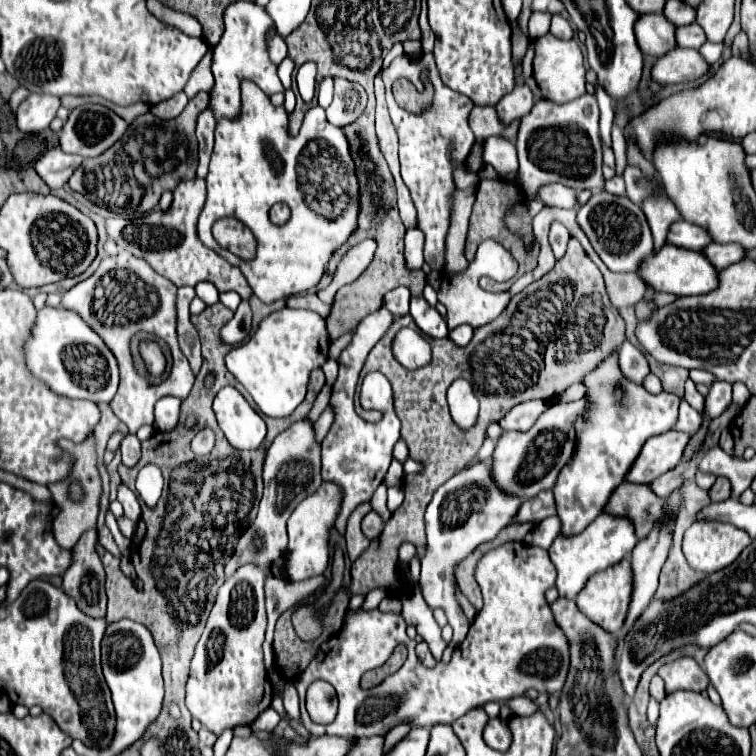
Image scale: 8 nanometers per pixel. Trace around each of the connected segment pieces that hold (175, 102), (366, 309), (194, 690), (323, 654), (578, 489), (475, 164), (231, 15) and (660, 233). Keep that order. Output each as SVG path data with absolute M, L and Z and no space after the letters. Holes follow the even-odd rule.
M179 92L179 94L175 94L173 98L163 100L163 102L155 104L155 106L151 106L149 110L151 110L151 114L155 114L155 116L159 116L159 118L163 118L163 120L167 120L167 118L177 118L177 116L183 112L183 108L187 106L187 102L189 102L189 98L185 96L185 92Z
M349 136L349 146L351 146L351 158L355 160L355 172L359 178L359 220L357 220L357 228L353 230L349 240L331 254L325 276L323 276L323 284L329 284L337 262L353 244L361 242L363 238L373 238L373 240L377 240L377 250L375 250L375 256L373 256L373 262L369 264L369 268L353 284L347 284L339 290L339 332L341 332L341 336L347 334L351 328L357 328L357 324L365 316L379 310L383 296L389 290L393 290L397 286L407 286L412 296L421 296L427 283L427 276L422 269L413 271L405 266L405 256L403 256L405 226L397 212L397 194L395 194L393 176L389 172L387 160L383 158L383 154L379 150L377 136Z
M253 564L239 568L231 578L227 578L225 584L219 588L217 602L211 608L207 626L195 646L195 654L189 668L185 704L191 716L197 718L215 736L219 736L225 728L249 726L265 708L271 706L271 700L273 700L273 688L267 678L267 672L263 666L263 652L261 652L265 626L267 626L263 580L265 580L265 574Z
M507 542L491 552L487 552L479 564L475 578L483 592L483 610L475 616L469 634L461 646L455 648L453 658L449 664L439 662L435 668L423 668L415 656L415 640L407 638L405 634L405 620L401 612L381 612L375 610L347 610L343 618L341 630L329 638L329 642L321 644L319 654L315 660L303 670L299 680L295 682L299 698L301 698L301 720L309 732L317 736L343 736L343 738L359 738L359 736L385 736L393 726L409 722L413 726L431 726L431 724L451 724L465 712L477 708L485 702L505 702L509 698L525 694L529 688L539 692L557 694L563 688L567 668L569 668L569 652L567 652L567 638L563 636L561 628L555 626L553 612L545 600L547 588L555 586L555 566L549 560L549 552L537 546L527 546L523 542ZM397 644L407 646L407 660L405 664L391 676L387 676L379 686L371 690L363 690L360 681L364 673L373 668L383 666L389 656L393 654ZM313 680L325 680L335 688L339 702L337 718L331 724L313 724L305 710L305 690Z
M617 350L615 354L609 354L603 364L597 364L593 372L583 376L581 384L587 390L587 406L585 414L577 420L575 452L571 462L565 464L559 472L553 486L563 536L583 532L583 528L587 528L587 524L591 524L591 520L601 514L609 494L621 482L625 482L627 468L631 468L645 440L655 434L673 430L679 410L679 398L675 394L661 392L655 396L649 394L643 384L627 380L619 370Z
M475 140L475 146L471 148L471 152L469 152L467 160L465 160L465 166L467 166L469 172L477 172L483 166L483 162L481 162L481 144L477 140Z
M231 2L223 12L225 32L221 36L221 42L213 48L211 58L211 70L215 76L215 86L211 90L211 102L209 106L215 112L215 118L235 118L241 108L239 98L239 84L243 78L253 80L265 94L271 95L270 101L275 106L282 106L284 103L285 88L277 76L277 66L269 60L267 54L267 30L273 28L273 20L267 16L265 8L253 4L253 2Z
M663 190L663 196L659 196L659 200L647 200L647 204L643 204L643 212L653 230L655 248L661 248L665 244L669 224L679 218L679 210L675 208L675 204L669 202L669 198Z

